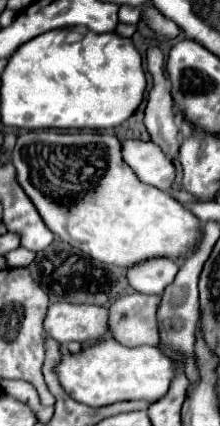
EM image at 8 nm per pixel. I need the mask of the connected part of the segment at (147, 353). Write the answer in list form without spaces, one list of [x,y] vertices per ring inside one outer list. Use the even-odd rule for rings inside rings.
[[[111,337],[93,343],[79,353],[63,355],[53,371],[65,393],[89,407],[103,407],[131,399],[159,401],[173,379],[173,363],[159,349],[149,345],[125,347]]]

